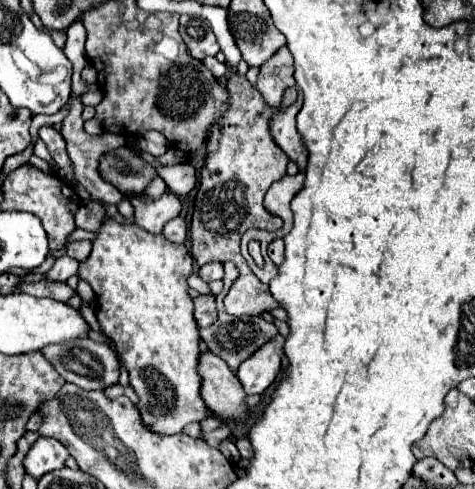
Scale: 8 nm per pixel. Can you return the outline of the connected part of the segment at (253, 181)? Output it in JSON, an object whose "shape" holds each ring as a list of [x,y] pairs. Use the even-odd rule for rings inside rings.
{"shape":[[[232,74],[226,82],[230,92],[230,108],[224,118],[212,128],[212,134],[206,142],[206,166],[200,172],[200,186],[194,204],[194,216],[190,226],[194,260],[198,266],[210,260],[232,260],[238,268],[238,278],[230,286],[224,306],[232,316],[260,316],[274,308],[280,308],[274,302],[274,296],[268,288],[252,274],[246,260],[240,254],[240,238],[248,228],[264,228],[275,231],[282,227],[282,220],[264,210],[264,196],[272,182],[280,180],[286,174],[286,164],[290,158],[282,148],[276,146],[270,124],[274,118],[274,108],[258,94],[246,76]],[[244,202],[244,204],[242,204]]]}

